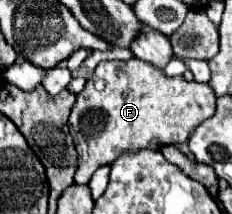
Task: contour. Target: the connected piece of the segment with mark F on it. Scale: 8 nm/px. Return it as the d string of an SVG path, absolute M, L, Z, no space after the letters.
M137 58L127 62L109 60L97 64L93 76L87 80L87 86L81 94L77 94L77 102L69 116L69 130L77 148L77 172L75 184L87 184L93 172L105 164L111 164L121 152L139 152L145 148L159 150L165 144L183 144L191 136L191 132L215 114L215 92L209 84L187 82L183 76L169 78L153 64L143 64Z

